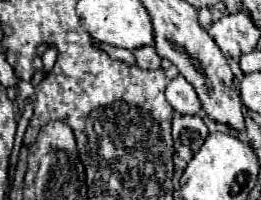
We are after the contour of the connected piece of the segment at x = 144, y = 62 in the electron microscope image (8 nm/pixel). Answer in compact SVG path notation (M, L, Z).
M142 46L134 50L136 56L136 66L142 70L158 70L160 68L160 56L152 46Z

